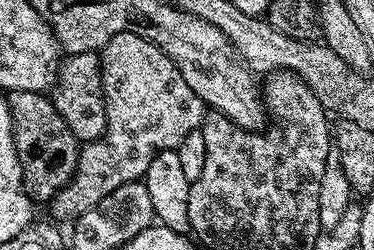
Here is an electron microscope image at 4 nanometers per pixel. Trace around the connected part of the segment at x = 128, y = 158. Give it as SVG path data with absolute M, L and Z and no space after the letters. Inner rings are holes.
M133 32L114 34L114 38L106 42L98 55L102 90L106 98L106 130L97 140L87 141L81 147L70 182L52 197L50 207L57 221L75 221L76 217L86 214L86 210L98 206L98 202L102 202L102 198L106 198L106 194L118 186L139 181L156 155L179 148L182 138L197 131L206 115L206 105L200 101L198 94L194 94L194 90L190 90L190 86L186 86L186 78L182 78L178 66L174 66L174 62L170 62L170 58L162 54L154 42L146 42L146 38Z

